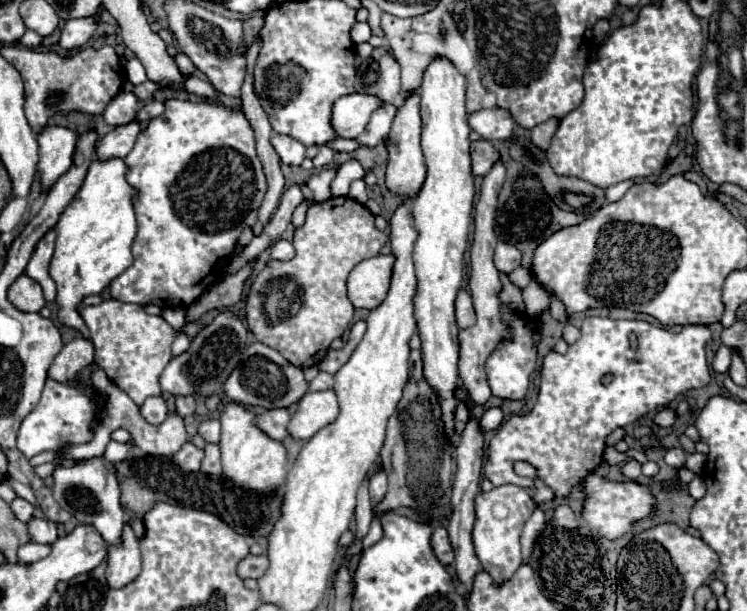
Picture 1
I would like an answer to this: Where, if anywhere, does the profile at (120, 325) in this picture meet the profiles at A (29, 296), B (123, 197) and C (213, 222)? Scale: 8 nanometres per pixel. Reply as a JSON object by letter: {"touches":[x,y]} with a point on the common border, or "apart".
{"A":"apart","B":{"touches":[84,320]},"C":{"touches":[125,302]}}

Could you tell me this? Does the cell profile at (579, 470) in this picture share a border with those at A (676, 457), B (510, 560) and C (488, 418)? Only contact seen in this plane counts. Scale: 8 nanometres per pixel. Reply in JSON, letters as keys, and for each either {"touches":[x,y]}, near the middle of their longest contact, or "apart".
{"A":"apart","B":{"touches":[512,484]},"C":{"touches":[499,426]}}

